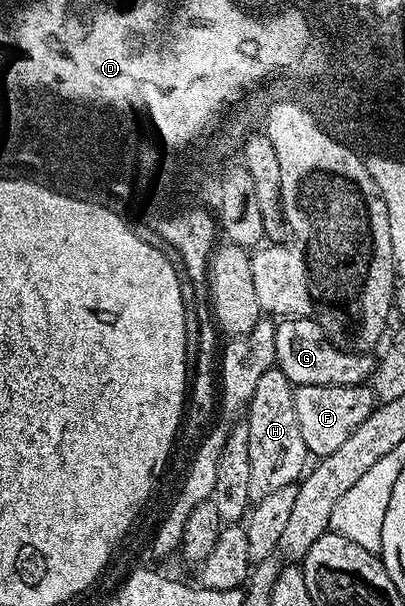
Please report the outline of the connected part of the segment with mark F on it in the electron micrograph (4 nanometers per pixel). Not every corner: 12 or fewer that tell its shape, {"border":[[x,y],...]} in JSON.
{"border":[[371,385],[297,386],[309,455],[338,448],[378,401]]}

